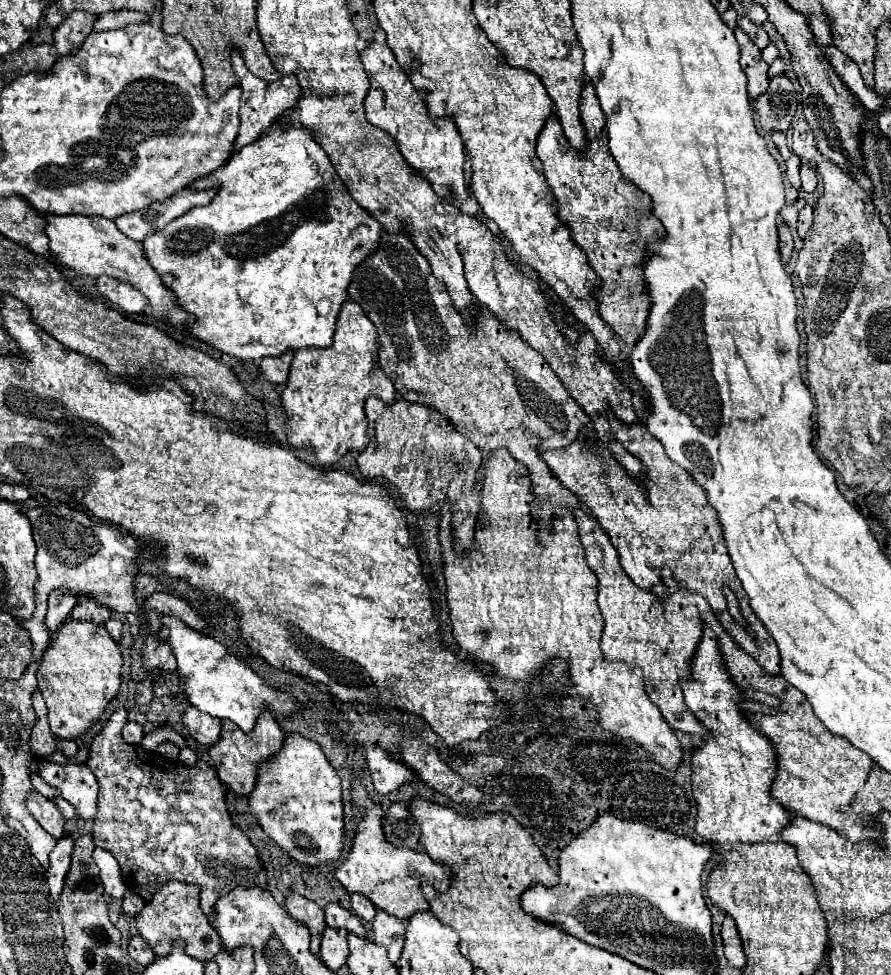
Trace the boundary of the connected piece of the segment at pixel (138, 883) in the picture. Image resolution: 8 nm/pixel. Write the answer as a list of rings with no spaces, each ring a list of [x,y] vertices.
[[[102,730],[102,732],[94,738],[94,742],[92,742],[92,746],[90,746],[90,756],[88,756],[88,762],[86,762],[86,764],[88,764],[88,768],[96,774],[98,784],[100,784],[98,814],[96,814],[94,826],[92,826],[94,844],[100,846],[100,848],[104,848],[104,850],[108,850],[110,854],[114,854],[114,858],[116,858],[118,864],[120,864],[120,870],[122,870],[122,876],[124,876],[128,888],[132,888],[134,892],[138,892],[144,900],[150,900],[150,898],[156,894],[156,890],[158,890],[162,884],[166,884],[168,880],[180,880],[180,882],[188,882],[188,884],[200,886],[202,892],[210,892],[210,916],[212,916],[212,912],[214,912],[214,902],[216,902],[222,894],[226,894],[228,890],[232,890],[232,888],[236,888],[236,886],[244,886],[244,888],[260,886],[260,888],[266,888],[268,878],[266,878],[266,872],[264,872],[264,868],[262,868],[262,864],[260,864],[260,860],[258,860],[258,856],[256,856],[256,848],[254,848],[254,846],[250,844],[250,840],[230,822],[228,812],[226,812],[226,788],[224,788],[224,784],[222,784],[220,778],[216,776],[216,770],[214,770],[210,764],[206,764],[204,760],[198,760],[192,768],[186,768],[186,766],[180,764],[178,760],[168,760],[168,758],[158,756],[158,754],[154,754],[154,752],[148,752],[148,750],[140,748],[140,746],[130,746],[130,744],[126,744],[124,738],[120,736],[120,730]]]

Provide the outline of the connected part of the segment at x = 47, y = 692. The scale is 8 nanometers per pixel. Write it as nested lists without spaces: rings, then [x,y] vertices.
[[[72,620],[60,624],[56,640],[46,648],[38,668],[38,688],[48,706],[52,732],[62,740],[82,738],[102,716],[120,688],[122,650],[108,636],[104,626],[88,620]]]

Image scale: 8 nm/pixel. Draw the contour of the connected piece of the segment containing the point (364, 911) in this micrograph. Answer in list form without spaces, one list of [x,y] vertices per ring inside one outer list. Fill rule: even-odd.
[[[352,894],[352,910],[366,922],[372,922],[376,916],[376,906],[366,896],[360,894]]]

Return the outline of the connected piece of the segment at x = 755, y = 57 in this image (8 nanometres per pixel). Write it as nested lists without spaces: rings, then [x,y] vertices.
[[[740,26],[734,28],[734,34],[742,54],[740,64],[748,76],[748,94],[756,98],[768,90],[768,64],[762,60],[762,52],[754,44],[754,40]]]

